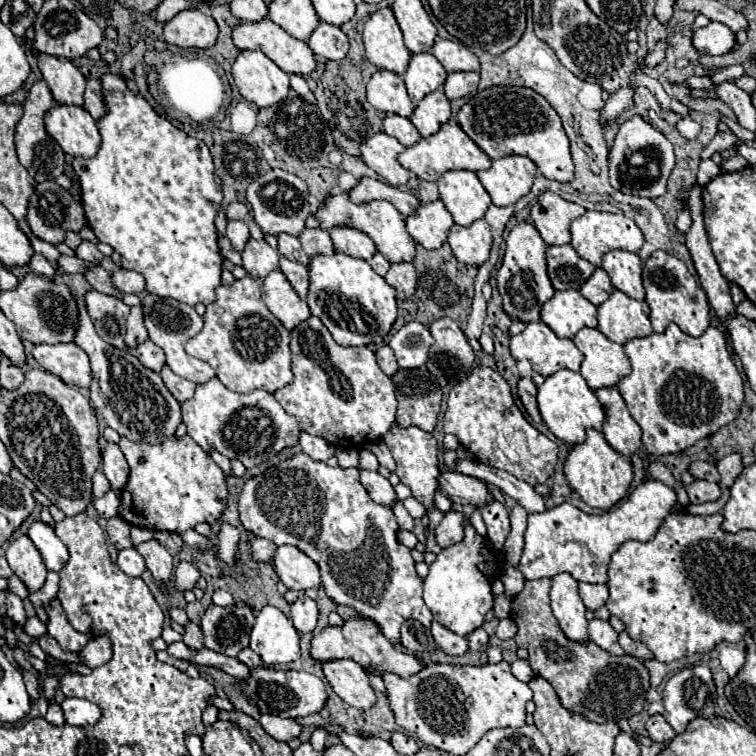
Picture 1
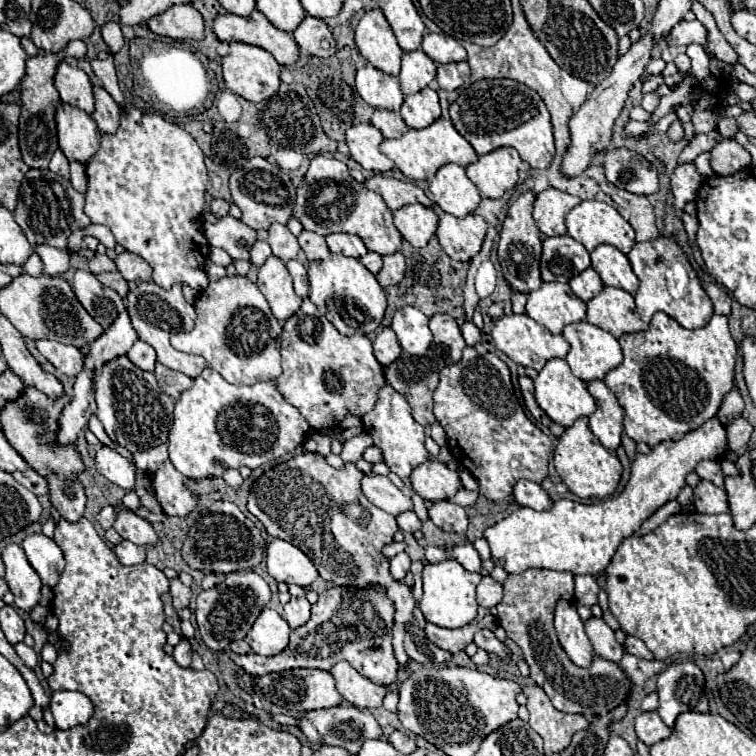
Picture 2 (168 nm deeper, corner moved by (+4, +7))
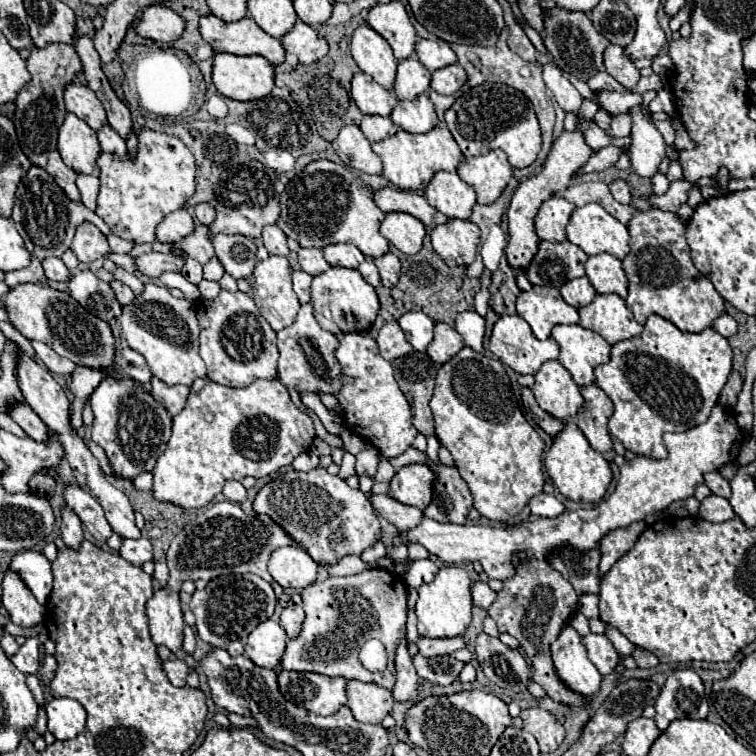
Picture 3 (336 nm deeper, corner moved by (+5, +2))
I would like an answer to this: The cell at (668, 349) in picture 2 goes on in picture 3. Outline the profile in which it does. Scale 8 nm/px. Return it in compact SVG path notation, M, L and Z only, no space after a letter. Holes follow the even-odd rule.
M652 314L646 320L644 332L640 336L614 344L610 362L594 370L596 384L614 402L614 414L608 422L610 434L618 438L626 450L632 450L648 458L666 456L662 440L666 432L686 432L708 420L730 372L732 372L732 348L722 334L718 334L714 328L706 328L698 334L682 332L672 322L664 320L658 314Z

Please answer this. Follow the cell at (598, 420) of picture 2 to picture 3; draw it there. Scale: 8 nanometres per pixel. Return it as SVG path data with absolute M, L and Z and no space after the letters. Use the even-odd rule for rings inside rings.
M596 384L584 386L582 396L584 396L586 404L578 412L576 424L584 432L584 436L588 438L588 442L594 450L598 450L600 454L610 452L612 438L608 432L608 420L610 420L610 414L614 414L614 404Z

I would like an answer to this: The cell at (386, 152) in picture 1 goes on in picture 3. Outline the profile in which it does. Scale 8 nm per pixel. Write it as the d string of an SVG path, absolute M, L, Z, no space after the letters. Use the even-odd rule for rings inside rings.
M354 124L344 126L338 138L334 140L334 148L336 144L338 144L336 154L346 166L362 174L382 174L382 160L372 152L372 144L358 126Z

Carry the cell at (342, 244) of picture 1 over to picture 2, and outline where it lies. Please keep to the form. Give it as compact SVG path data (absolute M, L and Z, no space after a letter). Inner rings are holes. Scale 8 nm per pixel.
M331 233L327 235L327 247L331 253L341 253L347 257L363 257L363 253L367 253L363 241L357 235L349 235L349 233Z

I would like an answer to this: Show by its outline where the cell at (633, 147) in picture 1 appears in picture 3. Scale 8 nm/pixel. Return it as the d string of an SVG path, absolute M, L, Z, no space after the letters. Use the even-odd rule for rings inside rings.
M616 178L612 184L610 184L610 192L612 196L622 202L622 204L630 204L632 202L632 188L630 184L624 180L624 178Z

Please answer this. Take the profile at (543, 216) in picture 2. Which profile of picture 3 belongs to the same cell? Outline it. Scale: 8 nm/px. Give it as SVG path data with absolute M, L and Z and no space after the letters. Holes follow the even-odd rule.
M552 196L548 198L538 214L536 214L536 234L540 240L546 240L546 242L564 242L566 240L566 224L568 224L568 218L572 214L576 206L572 202L568 202L566 198L562 196Z

